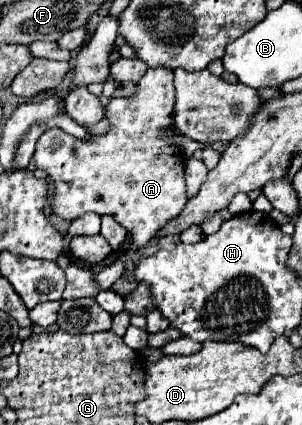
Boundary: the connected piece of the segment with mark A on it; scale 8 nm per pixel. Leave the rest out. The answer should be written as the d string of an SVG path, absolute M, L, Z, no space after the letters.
M150 68L142 80L136 84L136 92L128 98L110 98L104 108L104 116L110 120L108 132L100 136L92 136L90 140L80 140L66 134L60 128L52 128L44 132L38 140L38 148L34 154L36 166L46 170L50 180L56 186L52 210L56 216L66 220L76 220L86 212L94 212L98 216L114 216L118 224L122 224L133 246L141 248L150 242L158 230L170 222L170 218L182 212L188 201L184 177L184 152L172 144L170 138L164 138L164 132L176 132L174 128L174 84L172 72L168 68Z

